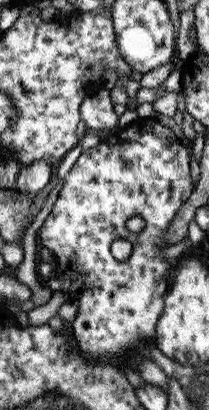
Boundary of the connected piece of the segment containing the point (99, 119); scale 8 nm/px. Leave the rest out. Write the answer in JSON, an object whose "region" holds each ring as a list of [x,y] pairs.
{"region":[[[105,88],[99,91],[98,95],[90,96],[90,98],[82,103],[82,121],[91,130],[116,130],[118,128],[118,117],[116,116],[112,103],[110,91]]]}

